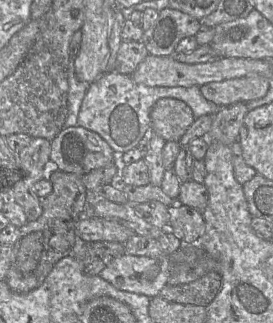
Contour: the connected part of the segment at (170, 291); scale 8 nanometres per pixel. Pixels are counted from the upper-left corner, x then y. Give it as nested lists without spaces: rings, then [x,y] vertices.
[[[208,272],[187,284],[166,285],[158,295],[167,301],[206,307],[216,297],[220,288],[221,275],[217,272]]]

